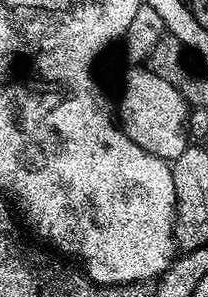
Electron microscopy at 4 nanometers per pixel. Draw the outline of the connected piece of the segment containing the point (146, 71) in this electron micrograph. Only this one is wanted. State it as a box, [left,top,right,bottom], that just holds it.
[118,66,190,162]

